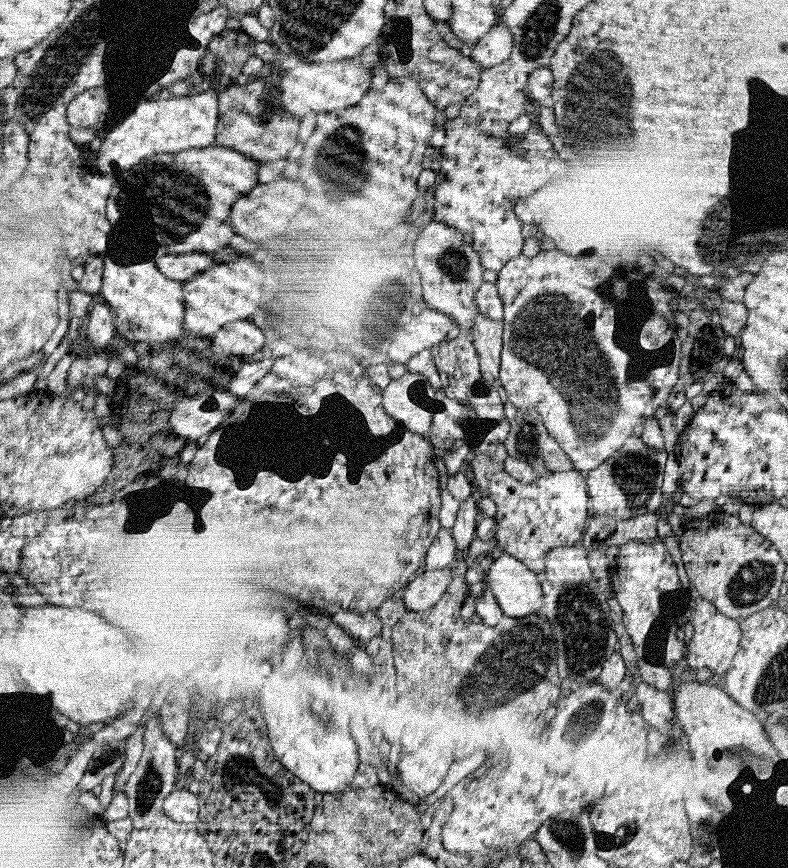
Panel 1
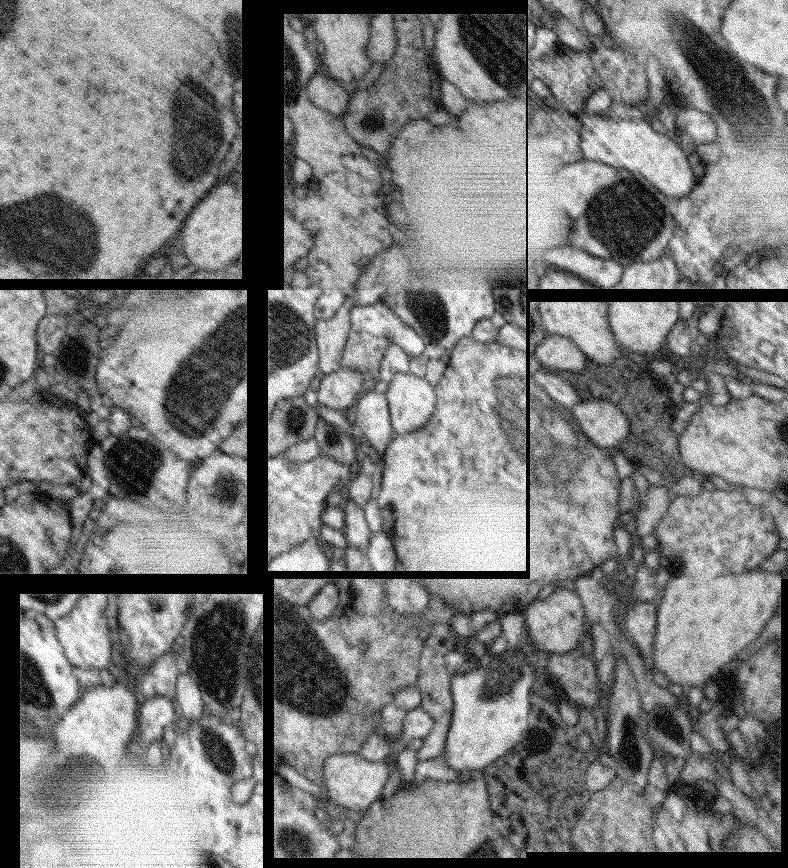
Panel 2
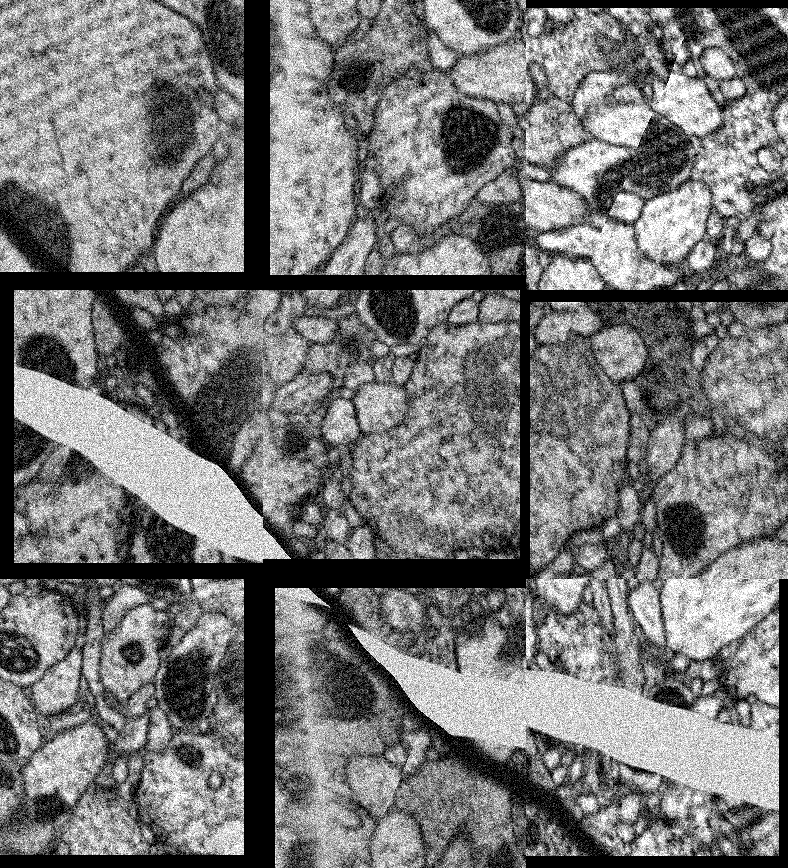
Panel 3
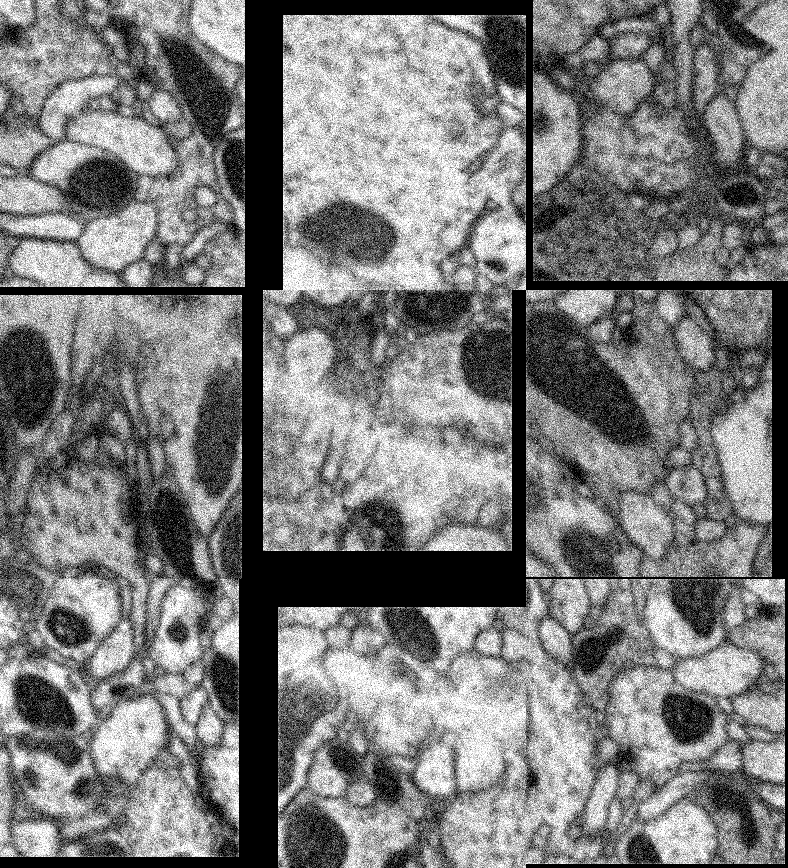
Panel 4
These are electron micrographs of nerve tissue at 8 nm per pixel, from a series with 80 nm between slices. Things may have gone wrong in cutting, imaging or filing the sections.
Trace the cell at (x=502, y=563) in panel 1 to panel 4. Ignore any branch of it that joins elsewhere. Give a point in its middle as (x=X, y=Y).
(x=593, y=299)

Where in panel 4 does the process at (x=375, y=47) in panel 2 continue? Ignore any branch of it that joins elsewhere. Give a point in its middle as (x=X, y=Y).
(x=598, y=583)

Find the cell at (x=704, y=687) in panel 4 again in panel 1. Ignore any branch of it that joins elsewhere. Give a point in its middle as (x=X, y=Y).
(x=305, y=90)

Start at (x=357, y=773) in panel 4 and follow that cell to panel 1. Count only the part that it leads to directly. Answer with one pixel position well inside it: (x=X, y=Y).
(x=527, y=440)

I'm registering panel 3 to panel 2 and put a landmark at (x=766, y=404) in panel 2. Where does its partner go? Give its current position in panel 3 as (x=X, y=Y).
(x=783, y=327)

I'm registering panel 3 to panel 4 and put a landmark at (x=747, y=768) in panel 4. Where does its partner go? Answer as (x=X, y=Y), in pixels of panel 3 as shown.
(x=527, y=216)

